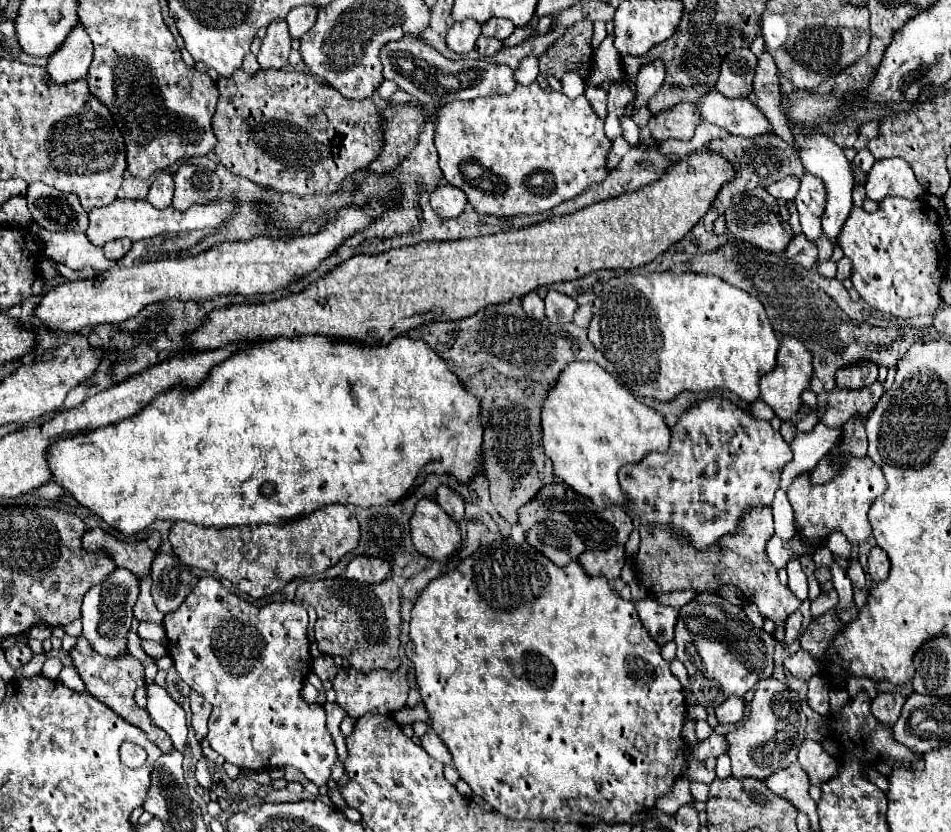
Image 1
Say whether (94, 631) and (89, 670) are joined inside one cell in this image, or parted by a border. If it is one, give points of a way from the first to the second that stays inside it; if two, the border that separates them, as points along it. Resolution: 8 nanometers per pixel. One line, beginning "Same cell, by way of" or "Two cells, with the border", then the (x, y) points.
Two cells, with the border (82, 634), (85, 640), (88, 640), (90, 647), (107, 660), (116, 660), (118, 657), (129, 654)

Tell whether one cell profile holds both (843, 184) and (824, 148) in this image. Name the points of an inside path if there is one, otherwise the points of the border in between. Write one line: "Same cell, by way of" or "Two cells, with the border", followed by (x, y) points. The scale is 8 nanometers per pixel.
Same cell, by way of (827, 167)

